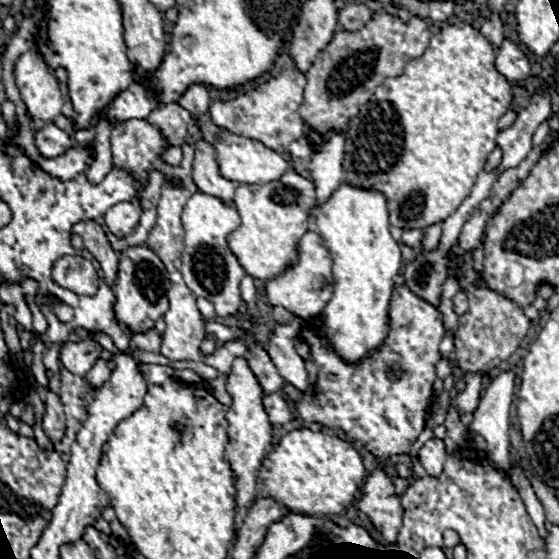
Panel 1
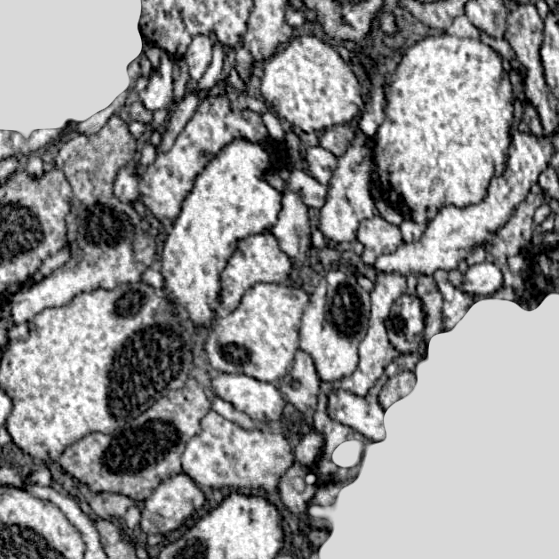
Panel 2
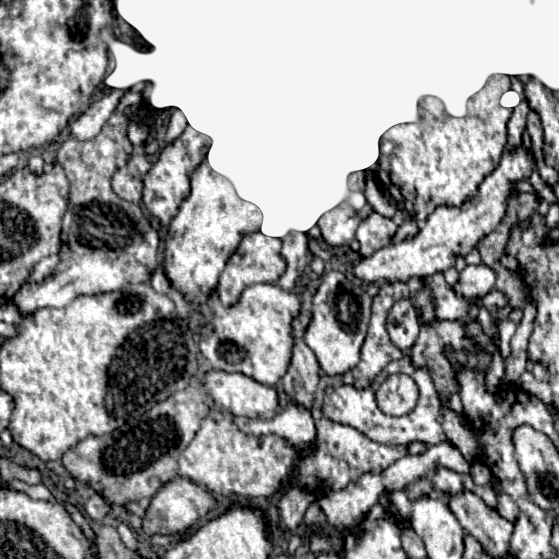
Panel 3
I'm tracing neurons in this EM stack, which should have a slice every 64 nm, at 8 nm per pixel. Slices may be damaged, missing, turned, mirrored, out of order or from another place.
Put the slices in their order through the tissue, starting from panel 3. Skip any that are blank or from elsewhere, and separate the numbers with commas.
3, 2, 1

